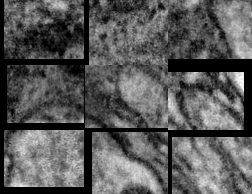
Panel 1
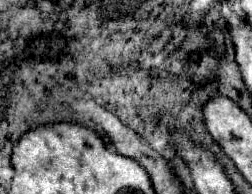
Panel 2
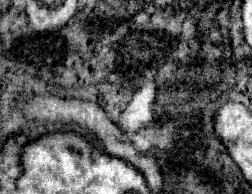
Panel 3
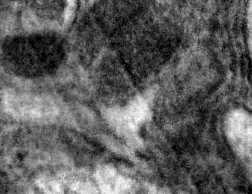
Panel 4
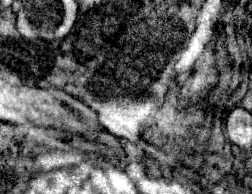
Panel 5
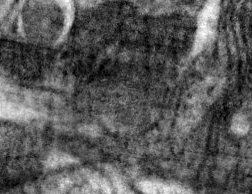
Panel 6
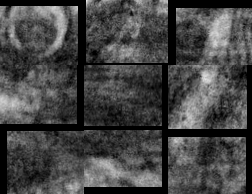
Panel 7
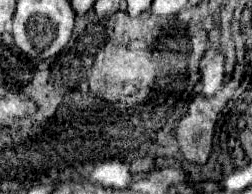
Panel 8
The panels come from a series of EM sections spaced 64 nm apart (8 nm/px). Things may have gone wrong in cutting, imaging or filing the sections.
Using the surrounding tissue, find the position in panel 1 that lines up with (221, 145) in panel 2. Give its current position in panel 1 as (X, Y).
(227, 153)

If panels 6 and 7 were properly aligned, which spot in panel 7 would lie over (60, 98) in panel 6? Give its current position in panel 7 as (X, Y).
(53, 90)

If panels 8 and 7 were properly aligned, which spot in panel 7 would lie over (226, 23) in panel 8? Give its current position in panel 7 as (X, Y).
(238, 32)

